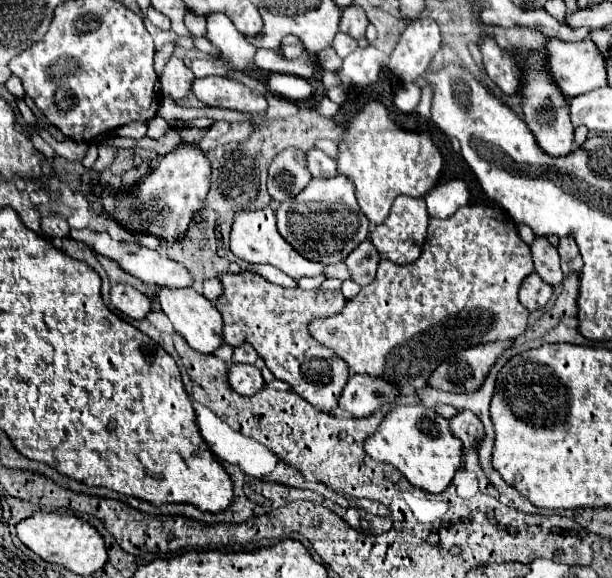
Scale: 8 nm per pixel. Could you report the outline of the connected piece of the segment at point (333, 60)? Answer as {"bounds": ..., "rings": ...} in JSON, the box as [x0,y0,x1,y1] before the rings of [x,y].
{"bounds":[318,47,342,71],"rings":[[[332,47],[326,49],[326,51],[320,51],[318,59],[320,59],[322,69],[326,69],[326,71],[338,71],[340,69],[340,61],[342,59],[336,55],[336,51]]]}

